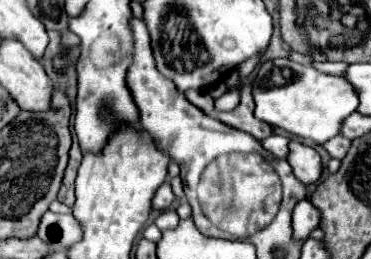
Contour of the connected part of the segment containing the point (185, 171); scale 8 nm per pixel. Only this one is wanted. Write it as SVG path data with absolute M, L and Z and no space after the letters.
M137 18L131 20L133 26L133 36L135 36L135 62L131 64L129 72L127 72L127 84L129 90L133 94L133 100L139 108L141 114L141 124L143 128L151 134L151 138L155 140L155 146L165 152L173 162L179 164L181 168L181 178L183 180L183 190L188 204L192 209L192 219L195 220L195 226L199 228L201 234L207 236L223 236L221 232L211 232L213 224L205 218L201 205L194 189L195 182L199 182L205 166L209 162L213 162L217 156L221 154L231 154L231 152L259 152L263 156L263 148L261 144L247 132L235 130L223 122L219 122L213 116L207 116L201 108L193 106L183 92L179 92L175 88L175 84L171 84L171 80L167 80L165 76L161 76L155 68L155 60L153 60L153 52L151 52L151 40L149 40L149 32L145 28L145 24Z

